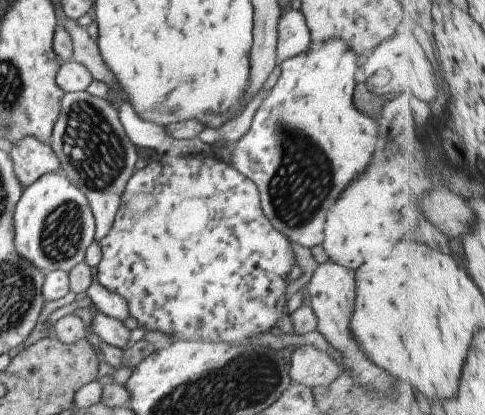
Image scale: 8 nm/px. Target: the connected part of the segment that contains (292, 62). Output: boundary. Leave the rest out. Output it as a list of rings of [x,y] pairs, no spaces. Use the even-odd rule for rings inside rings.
[[[332,37],[324,43],[312,45],[310,49],[299,56],[284,60],[279,65],[282,70],[281,75],[277,83],[270,89],[270,92],[267,93],[262,103],[260,103],[252,119],[250,130],[235,146],[231,147],[232,166],[258,186],[264,215],[270,220],[274,229],[277,229],[282,235],[285,235],[290,242],[298,243],[298,245],[304,247],[311,248],[323,244],[325,238],[323,227],[325,219],[327,218],[328,209],[336,203],[336,199],[340,197],[340,193],[342,193],[358,175],[362,175],[362,173],[366,171],[368,163],[372,161],[373,155],[376,153],[376,149],[378,149],[378,145],[390,126],[390,122],[372,119],[360,113],[354,107],[353,91],[357,84],[354,80],[354,73],[356,73],[356,58],[358,56],[358,52],[354,52],[340,37]]]

